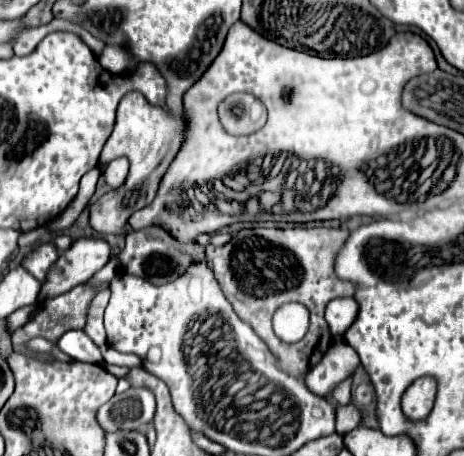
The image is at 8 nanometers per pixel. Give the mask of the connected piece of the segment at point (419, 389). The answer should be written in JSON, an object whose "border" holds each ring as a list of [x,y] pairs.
{"border":[[[421,378],[419,382],[415,382],[409,388],[409,392],[403,395],[401,406],[405,416],[411,422],[423,420],[433,408],[433,380]]]}

